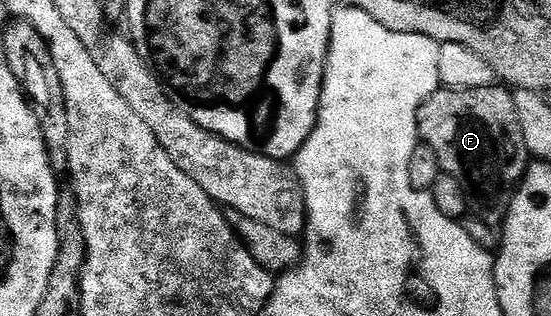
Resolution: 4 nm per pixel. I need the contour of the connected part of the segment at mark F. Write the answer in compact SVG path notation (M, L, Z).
M494 83L491 87L479 87L475 91L459 91L458 89L440 88L436 93L426 99L421 104L421 109L417 113L417 135L418 138L427 146L431 147L431 151L435 151L435 159L439 159L442 173L451 175L455 179L459 179L459 183L463 187L463 191L469 196L469 203L472 212L494 227L500 226L505 218L509 215L509 208L513 202L513 195L517 191L518 185L525 177L525 171L531 164L531 158L527 147L523 143L523 127L519 127L519 111L515 111L515 99L513 93L510 92L504 84Z

